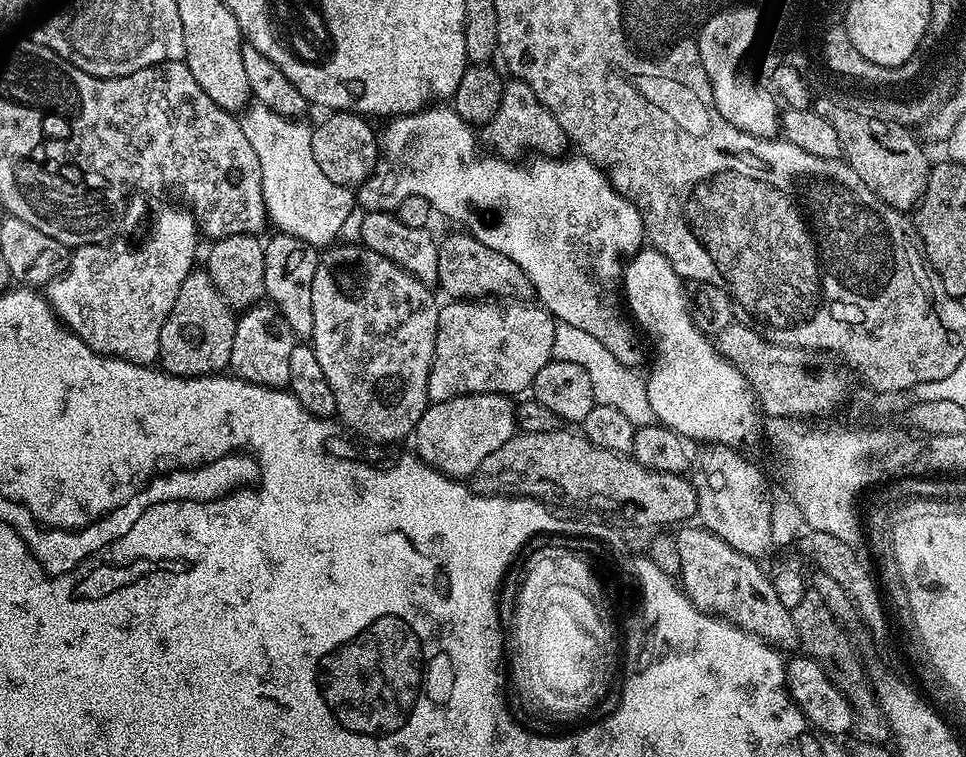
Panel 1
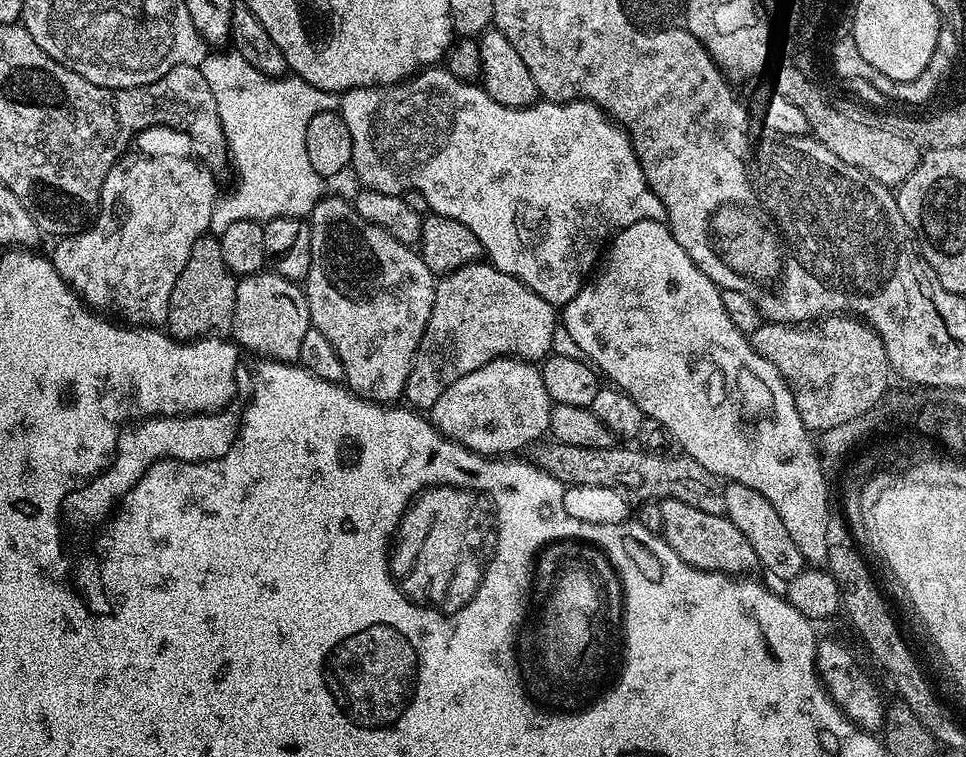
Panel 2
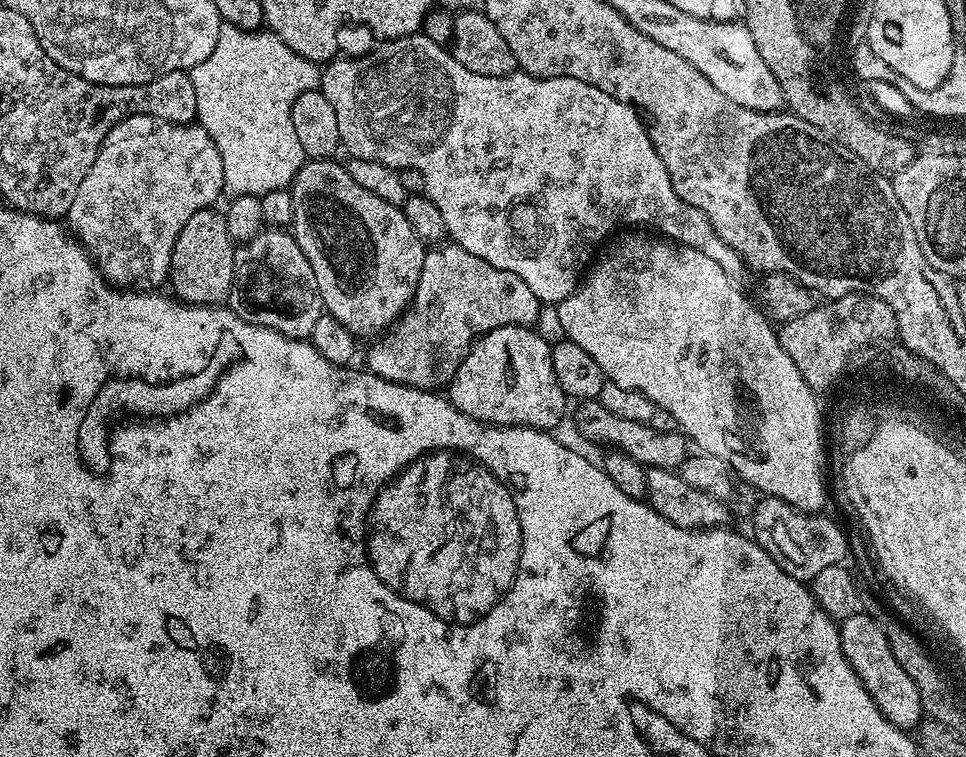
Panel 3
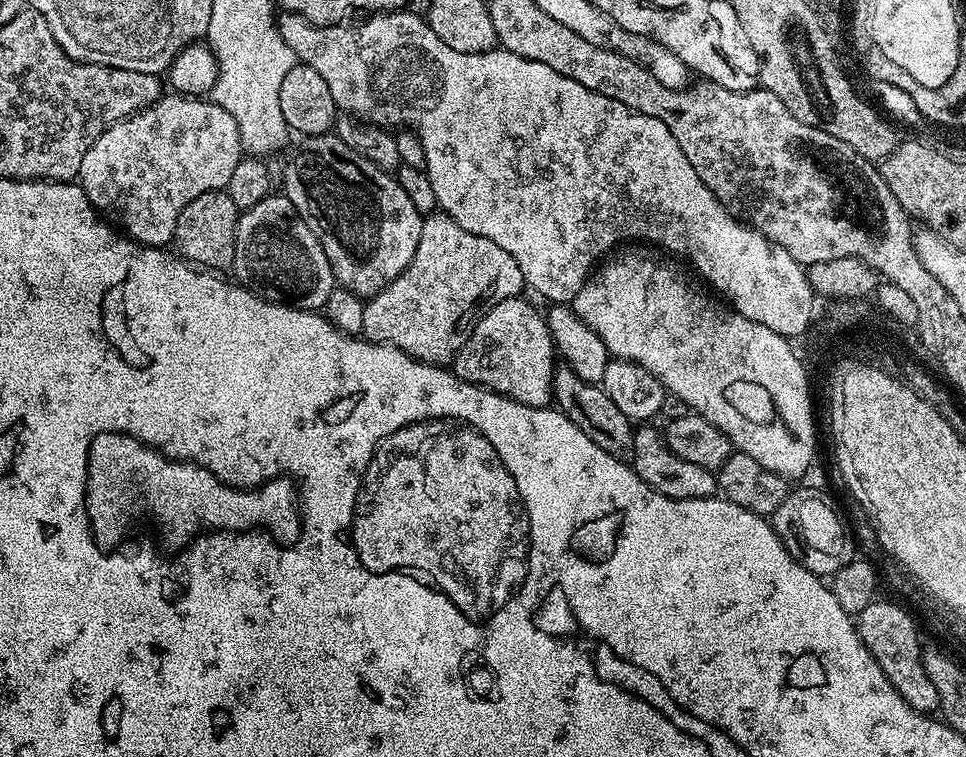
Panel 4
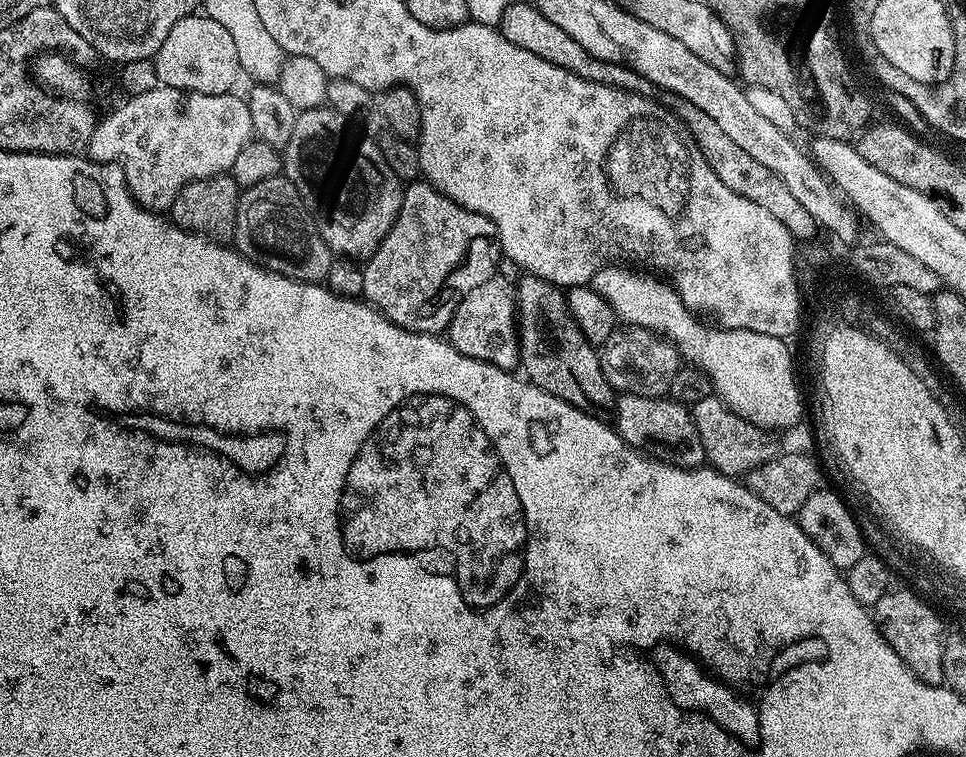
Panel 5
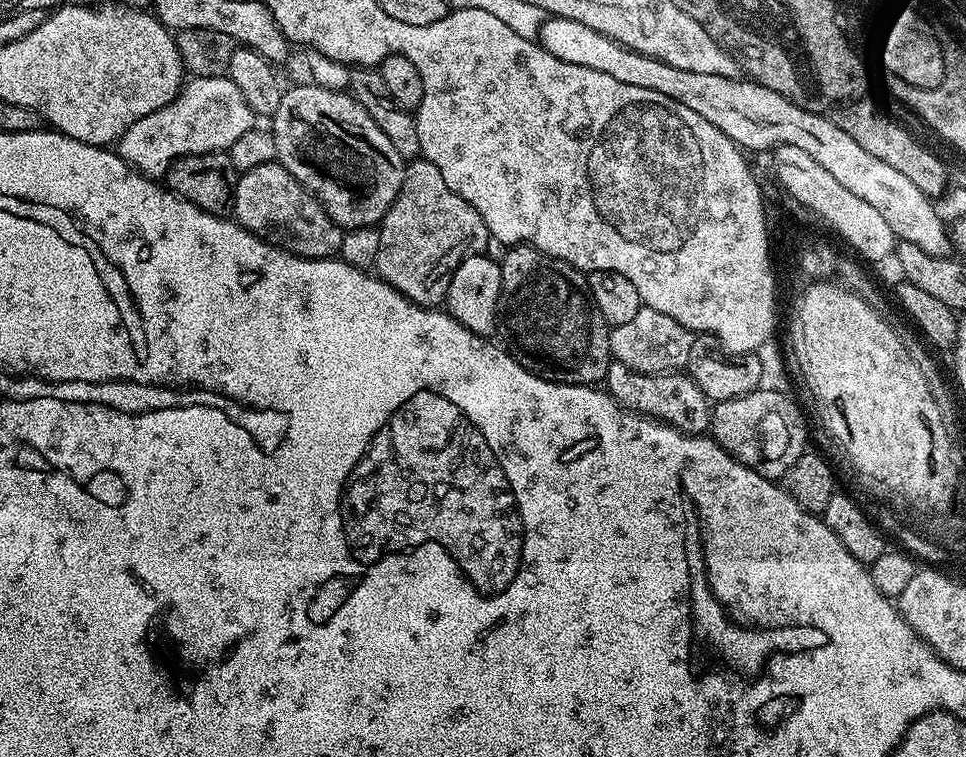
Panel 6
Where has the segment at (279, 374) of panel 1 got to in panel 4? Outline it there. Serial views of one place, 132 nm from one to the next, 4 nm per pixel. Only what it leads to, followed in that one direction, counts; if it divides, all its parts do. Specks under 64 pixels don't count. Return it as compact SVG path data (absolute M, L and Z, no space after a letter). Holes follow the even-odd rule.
M269 194L237 215L234 262L230 272L235 283L249 288L254 295L263 300L271 300L273 304L290 304L294 308L323 309L326 298L330 298L332 289L337 287L334 274L330 270L330 262L322 251L318 238L314 238L310 226L302 222L294 202L290 202L290 198L283 194Z

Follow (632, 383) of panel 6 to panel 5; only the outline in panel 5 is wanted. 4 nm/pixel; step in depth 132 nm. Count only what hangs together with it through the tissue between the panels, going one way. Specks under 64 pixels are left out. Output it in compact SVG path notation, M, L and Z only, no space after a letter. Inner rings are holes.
M625 392L617 395L614 415L616 415L616 420L614 419L616 431L631 448L651 450L653 453L658 454L659 459L663 460L665 464L672 464L675 468L699 468L705 463L702 438L692 421L689 405L680 404L677 400L665 398L664 396L638 396Z

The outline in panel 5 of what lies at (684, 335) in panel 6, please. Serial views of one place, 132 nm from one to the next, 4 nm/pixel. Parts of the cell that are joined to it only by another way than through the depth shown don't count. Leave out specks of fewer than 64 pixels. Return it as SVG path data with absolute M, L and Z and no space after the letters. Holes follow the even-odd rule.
M621 327L611 340L603 345L602 370L606 374L606 382L610 382L617 394L629 392L638 396L664 396L670 382L674 382L674 374L682 367L682 357L671 340L665 340L648 328Z

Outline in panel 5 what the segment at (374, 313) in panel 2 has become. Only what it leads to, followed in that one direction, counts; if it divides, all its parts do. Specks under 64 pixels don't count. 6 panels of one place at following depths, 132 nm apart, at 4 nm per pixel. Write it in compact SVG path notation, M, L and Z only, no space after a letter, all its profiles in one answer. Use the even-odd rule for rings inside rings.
M321 106L303 109L297 115L290 130L289 141L282 149L282 172L298 190L302 202L308 208L316 229L340 258L360 262L371 258L383 246L383 242L397 227L404 211L404 190L400 175L384 156L384 149L375 144L371 135L365 134L349 117L338 110Z

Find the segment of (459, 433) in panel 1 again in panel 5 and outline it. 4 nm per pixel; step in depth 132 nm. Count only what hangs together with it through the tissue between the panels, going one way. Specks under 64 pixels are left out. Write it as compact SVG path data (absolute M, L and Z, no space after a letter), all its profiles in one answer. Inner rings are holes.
M493 278L474 289L458 306L447 339L466 358L490 362L499 368L515 369L520 363L518 335L518 288L508 280Z

